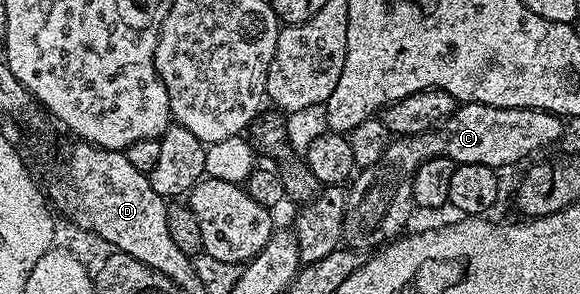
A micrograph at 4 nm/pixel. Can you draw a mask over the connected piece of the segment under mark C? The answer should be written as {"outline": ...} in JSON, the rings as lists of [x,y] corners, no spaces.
{"outline":[[[460,103],[444,124],[432,128],[430,132],[392,139],[385,154],[381,154],[373,166],[358,169],[346,189],[342,243],[356,250],[375,250],[396,239],[406,229],[403,227],[413,213],[413,178],[420,166],[429,162],[429,158],[448,156],[456,166],[480,164],[503,170],[506,164],[515,164],[533,155],[538,148],[553,143],[562,134],[563,124],[564,121],[552,112],[536,108],[498,108],[488,104]]]}

